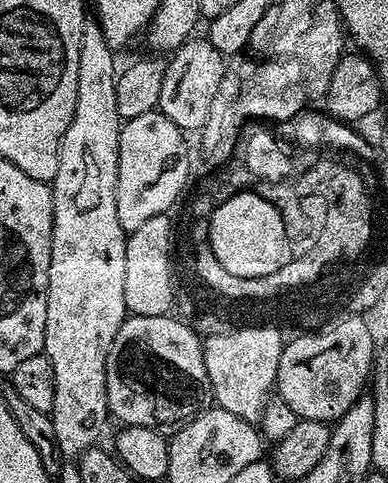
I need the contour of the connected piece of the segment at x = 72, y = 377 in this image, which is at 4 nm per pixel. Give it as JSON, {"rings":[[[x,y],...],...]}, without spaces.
{"rings":[[[98,21],[83,23],[83,39],[77,60],[77,104],[73,120],[59,145],[57,176],[51,186],[53,196],[53,236],[47,289],[47,327],[43,348],[53,364],[55,395],[51,409],[53,432],[64,459],[78,460],[99,442],[103,425],[109,419],[107,408],[107,357],[113,348],[117,328],[129,316],[125,304],[125,248],[127,234],[117,220],[117,168],[119,167],[119,128],[117,112],[116,51],[105,39]]]}

